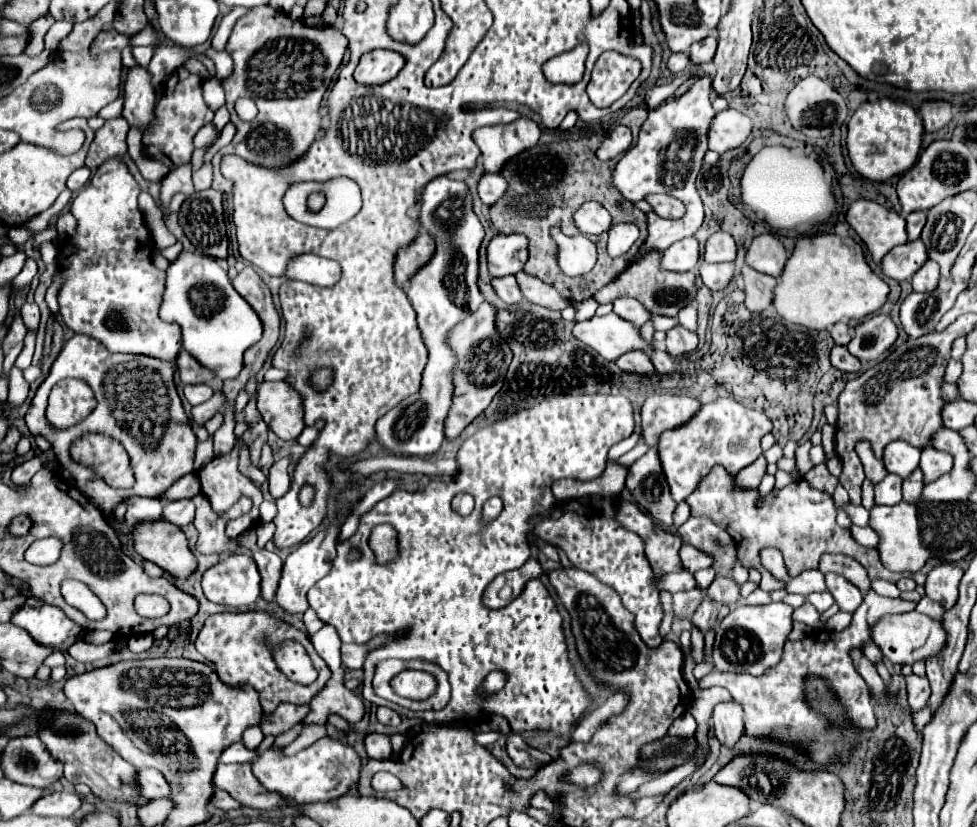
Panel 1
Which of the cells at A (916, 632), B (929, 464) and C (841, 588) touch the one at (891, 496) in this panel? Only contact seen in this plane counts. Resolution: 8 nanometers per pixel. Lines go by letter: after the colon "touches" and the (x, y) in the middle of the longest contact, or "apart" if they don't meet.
A: apart
B: apart
C: apart

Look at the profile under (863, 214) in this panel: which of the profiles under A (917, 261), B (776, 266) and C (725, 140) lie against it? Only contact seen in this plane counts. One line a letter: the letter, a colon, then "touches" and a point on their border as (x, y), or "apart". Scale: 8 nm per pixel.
A: touches (890, 250)
B: apart
C: apart

